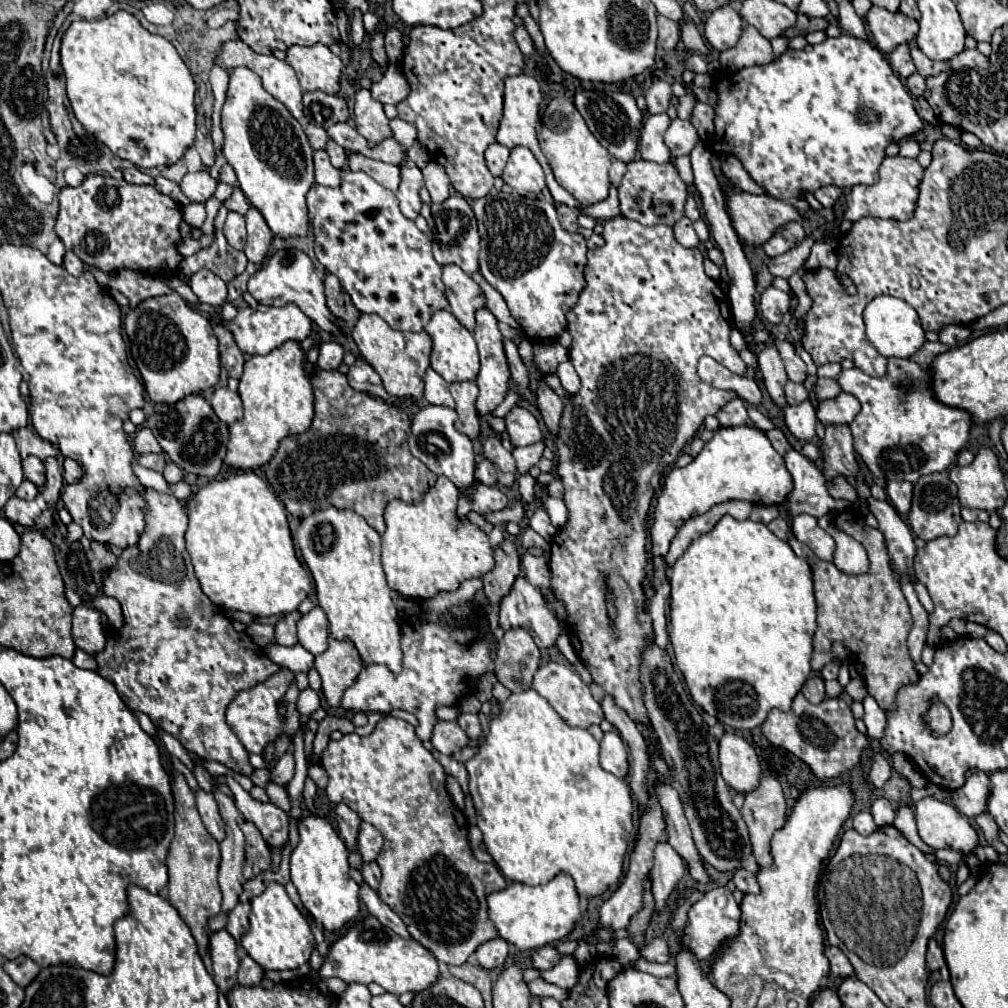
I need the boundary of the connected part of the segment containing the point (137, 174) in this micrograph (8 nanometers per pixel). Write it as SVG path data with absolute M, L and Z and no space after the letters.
M132 168L132 170L122 170L124 174L124 180L130 182L130 184L154 184L154 178L140 172L138 168Z

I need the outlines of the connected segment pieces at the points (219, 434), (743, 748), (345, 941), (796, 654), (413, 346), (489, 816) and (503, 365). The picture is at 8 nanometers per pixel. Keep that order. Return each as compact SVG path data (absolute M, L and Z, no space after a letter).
M190 394L174 404L158 404L154 414L148 416L146 426L154 432L168 458L184 472L206 478L214 478L220 472L228 444L228 426L214 414L212 406L200 394Z
M724 732L720 738L720 770L722 778L736 792L750 792L758 786L760 764L756 750L738 734Z
M366 916L358 920L342 938L338 938L328 956L324 958L324 966L320 970L322 978L336 976L344 982L360 982L380 984L390 994L404 994L404 992L424 992L432 984L438 982L438 960L418 944L414 938L404 940L390 928L384 928L374 916Z
M722 516L722 520L700 538L692 540L688 550L674 562L670 574L672 594L670 594L670 642L674 648L674 660L678 670L684 676L684 682L690 690L690 696L698 706L702 706L710 716L718 718L724 726L732 726L734 730L752 730L758 728L772 708L788 712L794 696L800 692L802 684L810 676L810 656L812 656L812 636L816 632L816 600L812 588L812 574L806 560L798 558L788 542L776 538L766 524L752 520L736 520L732 516Z
M362 314L352 330L352 338L362 358L378 372L388 394L404 398L410 396L420 400L424 394L424 372L430 366L432 338L422 332L400 332L392 330L378 314Z
M530 688L530 690L518 692L518 694L510 694L506 698L506 702L502 702L500 714L492 718L490 732L484 738L484 742L478 746L478 752L466 762L466 770L468 770L468 782L470 782L468 784L470 796L472 796L472 802L474 802L474 808L476 808L476 826L484 834L484 846L486 846L488 854L494 858L496 866L500 868L500 872L508 880L536 886L536 884L550 882L560 872L566 872L566 874L570 874L574 878L576 888L578 888L578 894L584 896L584 898L586 896L598 896L608 886L612 886L612 884L618 882L618 878L622 876L624 854L628 850L628 838L630 838L630 834L634 830L634 820L632 820L634 806L632 806L632 798L630 798L630 788L628 788L628 784L622 778L618 778L618 776L602 770L602 766L598 764L598 742L594 740L594 736L588 730L584 730L584 728L572 728L572 726L568 726L554 712L554 708L536 690Z
M480 308L476 312L476 328L474 328L474 338L478 342L478 352L480 352L480 372L476 376L480 394L476 400L476 408L482 414L482 418L490 424L490 428L494 432L498 432L500 436L504 434L504 420L492 416L492 410L506 398L508 392L508 380L510 380L510 370L508 370L508 362L506 362L506 354L504 354L504 338L498 330L498 320L494 318L494 314L488 308Z

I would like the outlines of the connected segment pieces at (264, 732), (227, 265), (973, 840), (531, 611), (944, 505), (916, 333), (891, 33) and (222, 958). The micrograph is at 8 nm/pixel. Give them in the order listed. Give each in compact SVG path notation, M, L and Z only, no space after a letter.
M286 668L278 670L276 674L272 674L266 682L254 686L254 688L248 688L248 690L242 690L228 706L226 710L226 722L228 726L232 728L232 732L238 736L238 740L244 744L244 748L252 754L264 754L266 746L270 742L274 742L282 730L284 730L284 718L280 716L278 712L278 706L282 704L284 700L284 694L288 690L288 686L294 682L294 674Z
M214 228L214 242L208 248L202 248L200 252L184 258L178 264L178 272L182 278L190 278L200 268L206 268L218 278L222 278L224 282L230 282L232 278L244 272L246 262L248 262L246 254L230 248L222 230Z
M922 798L920 802L916 802L914 806L916 810L916 826L918 826L918 834L920 838L932 846L932 848L952 848L952 850L958 850L958 852L964 852L966 854L966 864L970 868L970 872L974 876L980 874L980 862L978 858L974 856L974 850L978 846L978 834L976 830L970 826L968 818L962 816L952 804L948 802L940 802L936 798Z
M520 574L508 596L500 602L500 626L504 630L526 626L538 648L554 646L562 634L556 614L548 608L544 596L534 588L524 574Z
M946 472L940 474L928 474L920 476L918 482L914 482L914 498L912 508L908 514L908 524L912 532L922 540L934 540L938 536L954 536L958 532L962 518L960 518L960 500L958 500L958 488L948 478Z
M876 296L866 308L864 308L864 324L866 324L866 336L874 344L874 348L884 356L896 356L896 358L910 358L924 342L924 330L920 326L920 318L916 310L906 304L900 298L894 296Z
M872 6L868 10L866 22L874 36L876 48L884 54L890 54L900 44L908 44L918 34L916 20L912 20L900 12L888 12L878 6Z
M216 932L210 938L212 946L212 962L214 962L214 980L218 984L218 990L226 996L236 984L236 972L238 972L238 954L236 954L236 940L226 932Z

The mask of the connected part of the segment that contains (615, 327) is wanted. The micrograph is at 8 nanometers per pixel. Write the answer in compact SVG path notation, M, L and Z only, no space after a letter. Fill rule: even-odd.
M616 216L604 222L604 246L600 246L598 250L590 250L588 252L588 264L586 264L586 288L580 292L578 302L566 312L566 330L572 336L572 348L568 352L572 366L576 368L578 376L580 376L580 392L578 404L574 404L570 400L570 404L564 406L564 414L560 420L560 430L556 436L556 450L558 450L558 476L564 484L564 502L568 506L568 520L566 524L556 532L556 536L552 538L552 558L550 558L550 572L552 572L552 590L558 596L558 600L564 602L566 606L566 628L570 634L570 642L578 654L578 658L588 666L592 680L602 686L606 690L606 694L610 694L616 702L618 708L622 708L636 724L644 724L648 726L648 742L652 744L654 750L658 750L660 742L658 736L654 732L654 728L650 728L650 720L648 720L648 712L644 708L644 690L642 690L642 682L640 682L640 658L642 652L646 650L646 646L650 646L654 642L654 630L652 630L652 618L646 610L646 598L644 598L644 590L642 590L642 582L646 576L646 544L648 544L648 532L646 532L646 524L648 524L648 510L650 510L650 502L656 494L656 490L660 488L662 482L662 474L666 472L666 468L676 462L676 458L680 456L682 448L686 446L688 440L692 440L700 426L704 416L708 414L716 414L726 402L734 400L738 394L732 390L718 390L708 386L706 382L702 382L696 374L696 364L700 360L700 356L712 356L716 362L720 362L722 366L726 366L730 372L744 376L746 374L746 364L742 362L742 358L738 356L738 352L730 346L730 328L732 328L732 320L730 320L730 308L728 308L728 298L722 292L722 288L710 280L704 274L704 266L702 266L702 254L698 248L684 248L674 240L672 228L664 226L664 224L656 224L656 226L642 226L636 220L624 218L624 216ZM606 590L610 590L614 594L614 608L616 608L616 620L612 622L608 616L608 606L606 606Z

